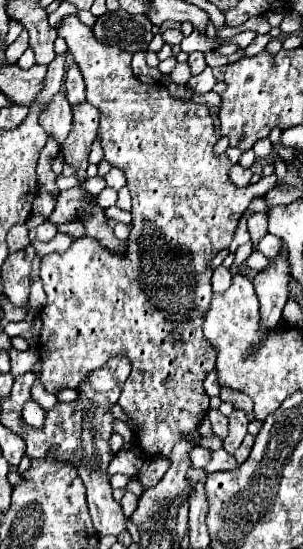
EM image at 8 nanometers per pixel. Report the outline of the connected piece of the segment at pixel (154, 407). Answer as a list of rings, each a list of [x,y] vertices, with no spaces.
[[[68,16],[62,22],[58,36],[66,40],[70,54],[82,70],[86,100],[100,110],[98,140],[104,150],[104,160],[124,172],[126,186],[132,194],[130,212],[134,220],[130,224],[132,232],[124,256],[114,256],[94,238],[86,236],[74,240],[66,252],[54,252],[42,258],[40,278],[48,302],[42,308],[42,334],[38,340],[40,360],[44,364],[40,380],[48,392],[56,394],[56,388],[78,388],[90,370],[102,366],[116,354],[130,358],[132,372],[122,388],[120,408],[134,420],[138,446],[146,454],[160,454],[172,460],[166,476],[154,488],[144,490],[138,500],[138,508],[132,514],[132,522],[150,532],[154,522],[162,520],[162,508],[168,500],[190,492],[186,470],[192,466],[188,452],[194,444],[182,440],[180,434],[200,436],[198,424],[208,412],[210,398],[204,394],[202,382],[216,364],[214,348],[210,348],[210,342],[202,334],[202,314],[210,306],[212,298],[210,260],[216,252],[230,246],[246,206],[270,190],[272,176],[262,178],[258,186],[236,188],[228,178],[232,162],[226,154],[214,156],[212,152],[218,138],[214,134],[208,106],[174,98],[164,84],[142,84],[136,80],[130,66],[132,54],[96,40],[92,30],[76,16]]]

